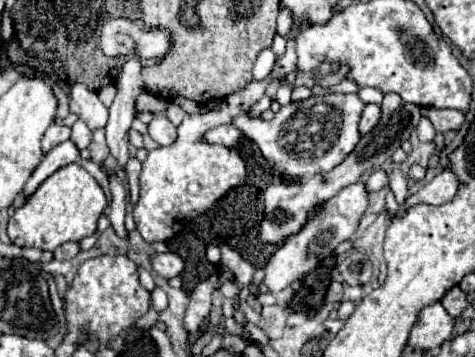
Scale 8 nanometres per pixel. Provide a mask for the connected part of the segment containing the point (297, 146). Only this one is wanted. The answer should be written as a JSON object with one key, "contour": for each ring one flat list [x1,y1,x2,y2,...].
{"contour":[[328,93,316,95,306,101,284,105,272,121,248,119,248,115,240,115,236,119,236,127,244,131,248,139,252,139,264,159,282,175,310,179,316,173,328,173,336,165,340,165,360,141,358,121,364,111,364,103,358,93]]}

